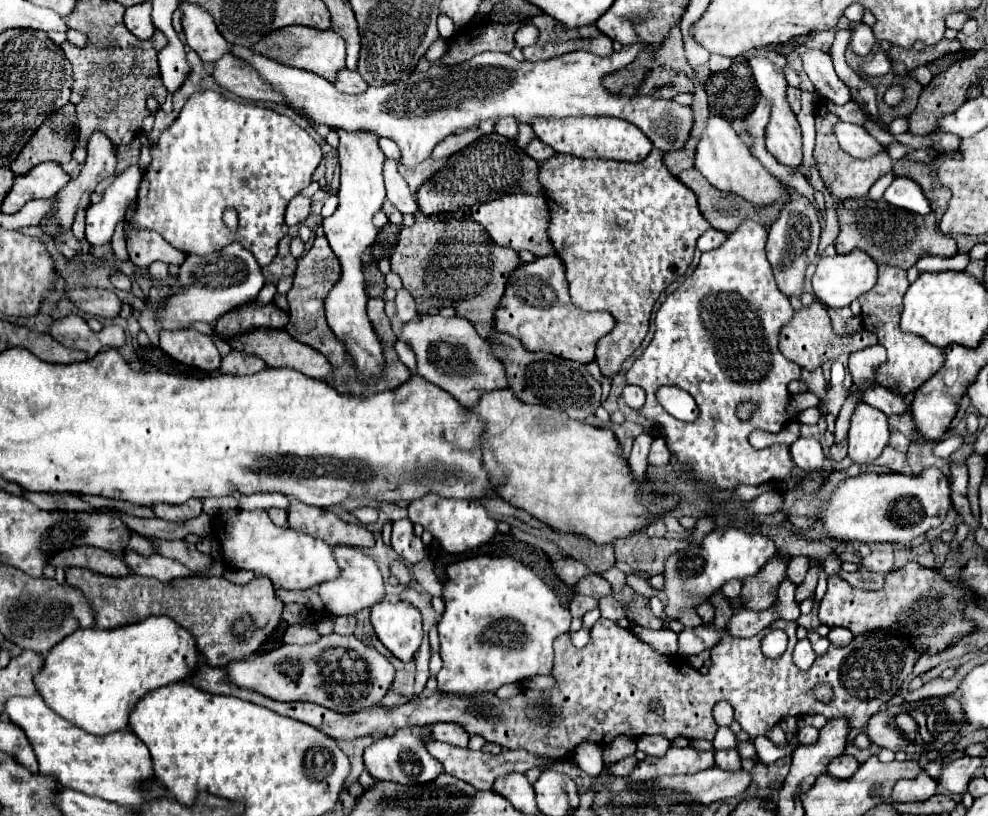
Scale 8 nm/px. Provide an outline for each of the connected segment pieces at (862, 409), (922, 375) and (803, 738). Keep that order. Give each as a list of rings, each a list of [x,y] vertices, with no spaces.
[[[858,404],[850,418],[848,430],[848,456],[858,464],[870,464],[876,460],[890,440],[890,428],[886,414],[880,410]]]
[[[884,264],[884,266],[878,266],[876,286],[858,298],[862,304],[862,326],[868,332],[874,332],[878,336],[878,342],[888,350],[888,360],[880,364],[876,370],[876,382],[888,388],[894,388],[898,384],[900,394],[914,392],[944,366],[944,350],[924,342],[924,338],[916,334],[906,334],[900,330],[902,296],[906,290],[908,290],[906,270]]]
[[[804,726],[804,728],[800,728],[800,732],[798,732],[800,744],[814,744],[816,738],[818,738],[818,730],[812,728],[812,726]]]

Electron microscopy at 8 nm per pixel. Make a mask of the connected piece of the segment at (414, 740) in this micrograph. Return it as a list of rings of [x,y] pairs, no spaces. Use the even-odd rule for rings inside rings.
[[[430,726],[404,728],[404,730],[396,730],[396,734],[392,734],[392,736],[378,738],[376,742],[372,742],[364,750],[366,770],[376,780],[390,780],[390,782],[404,784],[404,786],[416,786],[416,784],[432,782],[434,778],[438,778],[442,774],[442,766],[430,752],[426,752],[428,740],[432,740]]]

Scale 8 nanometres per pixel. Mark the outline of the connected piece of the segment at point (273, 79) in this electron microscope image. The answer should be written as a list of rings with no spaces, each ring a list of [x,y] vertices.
[[[632,44],[624,46],[622,52],[612,52],[610,56],[570,52],[540,62],[518,62],[510,54],[478,54],[456,66],[432,64],[426,72],[414,72],[408,82],[380,88],[370,86],[362,94],[340,94],[326,78],[276,64],[248,48],[234,46],[232,54],[248,60],[260,76],[264,76],[274,88],[280,88],[286,102],[298,108],[304,116],[314,122],[328,124],[330,128],[342,128],[348,132],[372,130],[380,136],[388,136],[400,148],[400,162],[414,167],[424,162],[432,154],[432,148],[448,134],[478,128],[484,120],[498,122],[508,116],[522,122],[530,122],[540,116],[616,116],[638,126],[650,142],[664,152],[684,148],[694,124],[690,106],[650,96],[626,98],[622,94],[610,94],[602,84],[604,76],[628,66],[644,48],[644,44]]]

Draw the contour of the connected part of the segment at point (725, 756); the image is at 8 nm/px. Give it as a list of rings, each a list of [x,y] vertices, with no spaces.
[[[716,750],[714,758],[716,758],[716,766],[722,768],[722,770],[738,770],[738,768],[742,768],[738,750]]]

